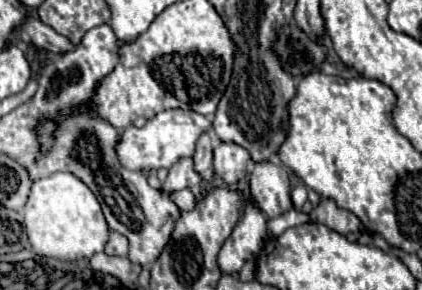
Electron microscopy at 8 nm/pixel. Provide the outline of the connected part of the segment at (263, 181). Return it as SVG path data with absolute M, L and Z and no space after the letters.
M255 162L251 170L251 194L269 218L291 210L287 170L271 162Z

